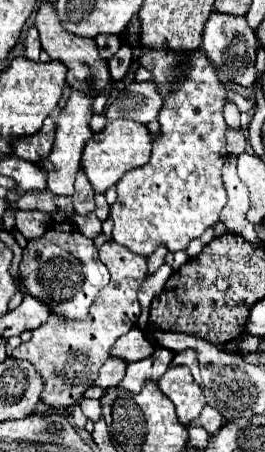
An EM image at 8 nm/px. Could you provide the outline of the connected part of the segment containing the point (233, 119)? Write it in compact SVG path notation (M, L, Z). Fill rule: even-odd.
M234 102L224 104L222 114L224 114L224 120L226 120L226 124L228 124L230 128L234 128L234 130L240 128L240 112L238 112L238 108L236 108Z

